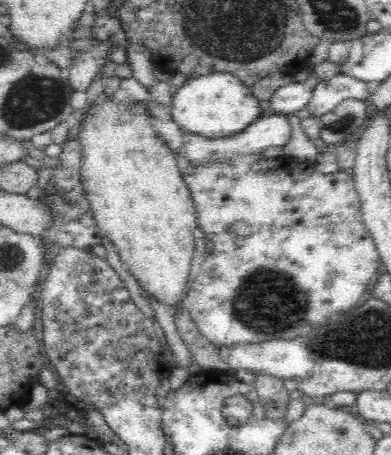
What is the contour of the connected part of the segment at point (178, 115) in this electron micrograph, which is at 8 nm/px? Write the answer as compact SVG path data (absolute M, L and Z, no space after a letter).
M209 73L205 77L193 77L174 91L173 107L171 109L174 121L185 131L193 136L203 137L205 140L225 140L228 137L244 133L249 125L253 124L261 114L261 101L253 95L251 87L243 85L237 77L229 73Z

